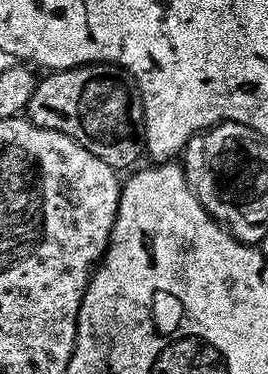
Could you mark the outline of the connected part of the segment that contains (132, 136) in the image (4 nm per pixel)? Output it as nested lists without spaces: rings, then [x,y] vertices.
[[[92,63],[67,71],[52,71],[35,82],[34,92],[24,115],[31,123],[72,137],[92,157],[100,157],[104,165],[121,169],[133,168],[138,154],[143,154],[140,138],[142,100],[129,82],[125,71],[108,63]]]

